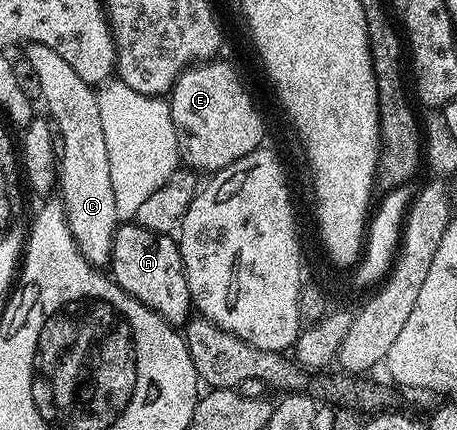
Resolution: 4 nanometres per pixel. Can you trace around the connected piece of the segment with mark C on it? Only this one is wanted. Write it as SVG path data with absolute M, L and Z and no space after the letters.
M28 44L27 58L39 76L41 99L59 136L59 202L65 207L71 237L75 237L79 253L83 253L90 265L108 268L119 220L115 193L111 189L111 165L107 162L107 141L103 138L97 91L83 81L59 53L47 49L47 45Z

